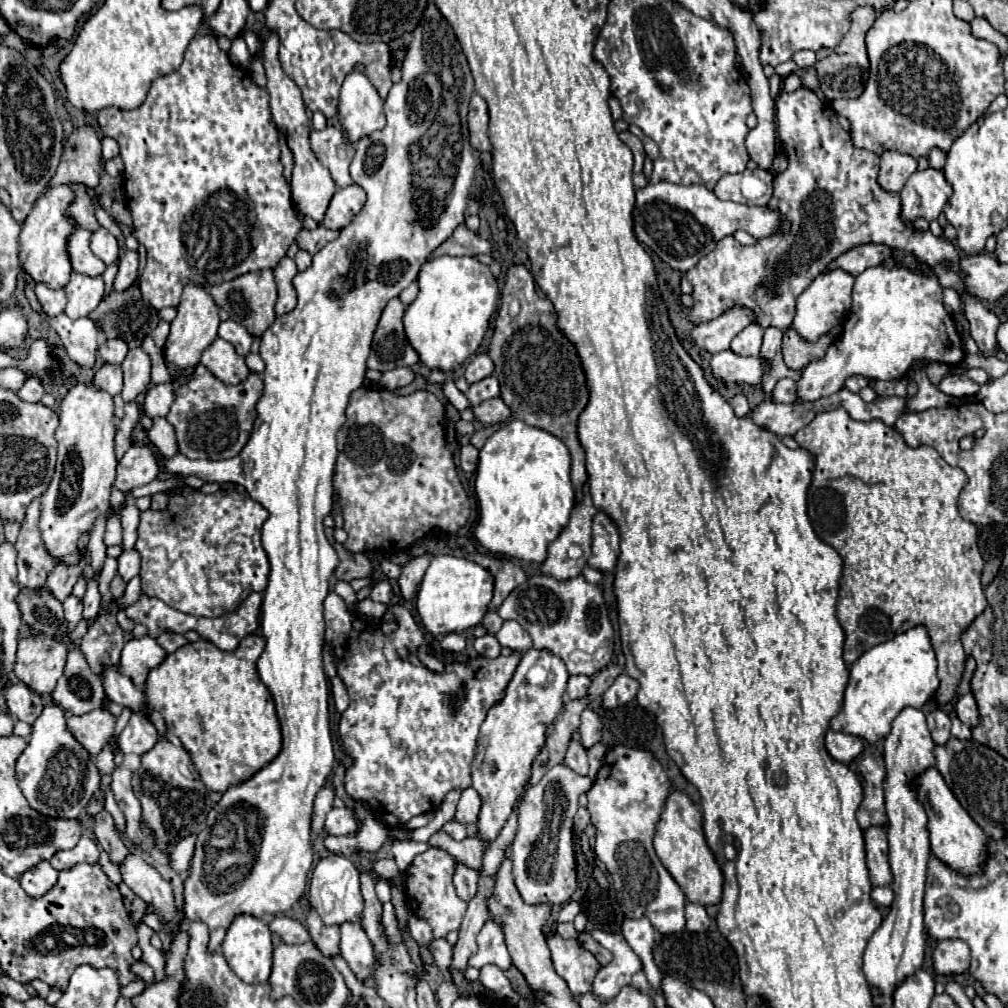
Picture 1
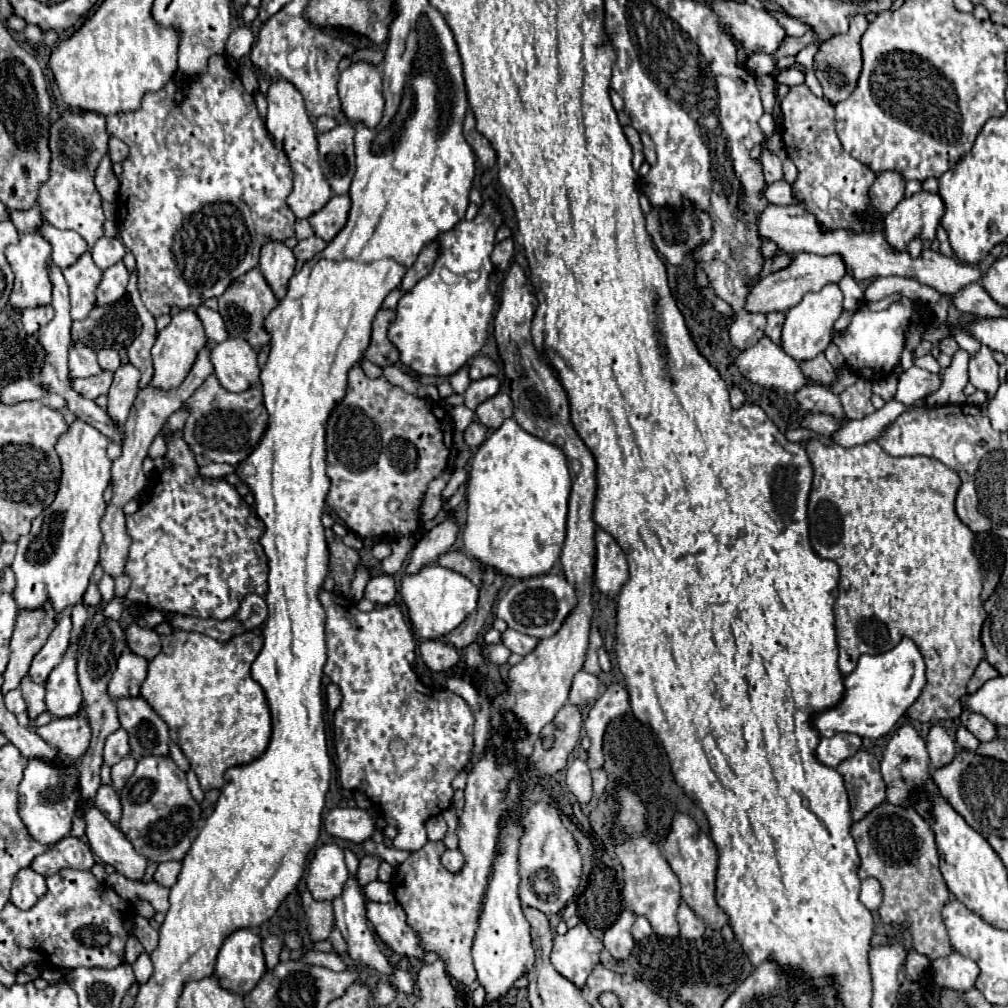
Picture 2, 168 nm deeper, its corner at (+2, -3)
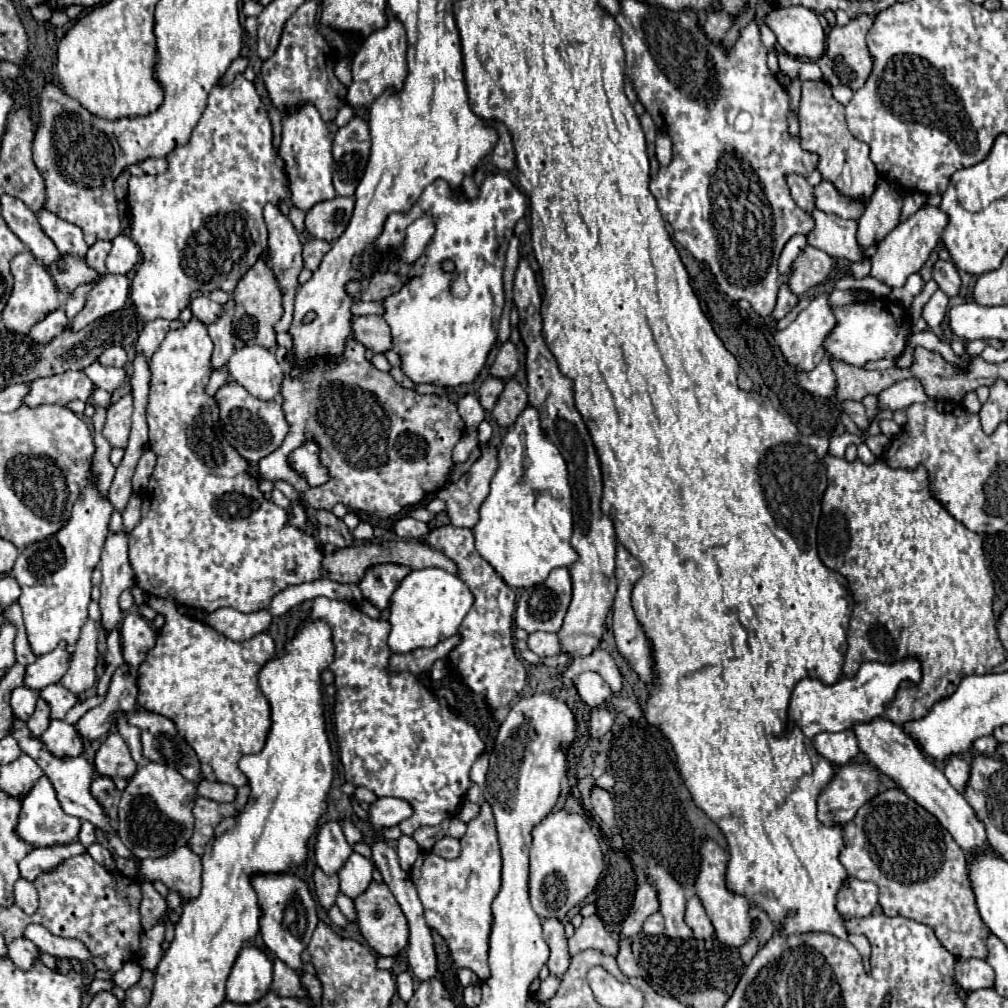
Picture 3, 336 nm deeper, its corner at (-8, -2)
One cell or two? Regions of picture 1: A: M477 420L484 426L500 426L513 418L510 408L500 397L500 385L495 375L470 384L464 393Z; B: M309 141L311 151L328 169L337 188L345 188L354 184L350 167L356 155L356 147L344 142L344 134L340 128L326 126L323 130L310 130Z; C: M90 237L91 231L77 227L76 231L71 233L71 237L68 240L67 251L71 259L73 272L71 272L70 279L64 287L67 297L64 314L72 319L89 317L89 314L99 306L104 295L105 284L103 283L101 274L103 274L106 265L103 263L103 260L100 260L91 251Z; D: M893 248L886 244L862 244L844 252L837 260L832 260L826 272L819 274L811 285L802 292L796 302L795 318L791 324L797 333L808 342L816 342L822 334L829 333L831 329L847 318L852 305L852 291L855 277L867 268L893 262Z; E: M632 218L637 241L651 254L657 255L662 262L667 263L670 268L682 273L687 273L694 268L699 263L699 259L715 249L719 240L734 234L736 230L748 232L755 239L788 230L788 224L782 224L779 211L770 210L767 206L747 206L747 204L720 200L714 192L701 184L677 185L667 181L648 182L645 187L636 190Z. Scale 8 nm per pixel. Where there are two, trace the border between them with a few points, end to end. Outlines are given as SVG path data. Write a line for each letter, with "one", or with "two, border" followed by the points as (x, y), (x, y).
A: two, border (499, 397), (485, 399), (472, 407)
B: one
C: two, border (73, 271), (91, 276), (100, 276)
D: two, border (828, 269), (841, 267), (856, 276)
E: one

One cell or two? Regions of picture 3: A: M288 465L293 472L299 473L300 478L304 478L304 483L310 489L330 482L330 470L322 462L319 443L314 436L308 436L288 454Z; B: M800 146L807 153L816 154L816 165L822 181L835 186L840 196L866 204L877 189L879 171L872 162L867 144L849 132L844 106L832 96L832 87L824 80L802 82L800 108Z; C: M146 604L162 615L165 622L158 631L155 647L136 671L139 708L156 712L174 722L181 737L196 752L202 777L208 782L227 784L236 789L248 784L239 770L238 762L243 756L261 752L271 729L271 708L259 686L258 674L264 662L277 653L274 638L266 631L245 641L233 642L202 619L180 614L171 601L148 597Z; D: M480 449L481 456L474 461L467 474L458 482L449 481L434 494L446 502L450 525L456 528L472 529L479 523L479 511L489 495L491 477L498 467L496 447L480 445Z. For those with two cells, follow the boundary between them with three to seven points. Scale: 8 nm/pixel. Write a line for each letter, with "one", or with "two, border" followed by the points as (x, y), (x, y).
A: one
B: one
C: one
D: one

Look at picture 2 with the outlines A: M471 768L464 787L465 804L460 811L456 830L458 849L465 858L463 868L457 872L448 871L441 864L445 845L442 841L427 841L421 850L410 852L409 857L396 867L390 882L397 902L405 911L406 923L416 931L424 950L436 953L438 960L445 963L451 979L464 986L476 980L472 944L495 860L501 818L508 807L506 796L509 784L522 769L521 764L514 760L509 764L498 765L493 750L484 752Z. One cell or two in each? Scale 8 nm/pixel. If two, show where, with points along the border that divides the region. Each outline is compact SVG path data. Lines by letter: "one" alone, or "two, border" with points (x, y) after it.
A: one

